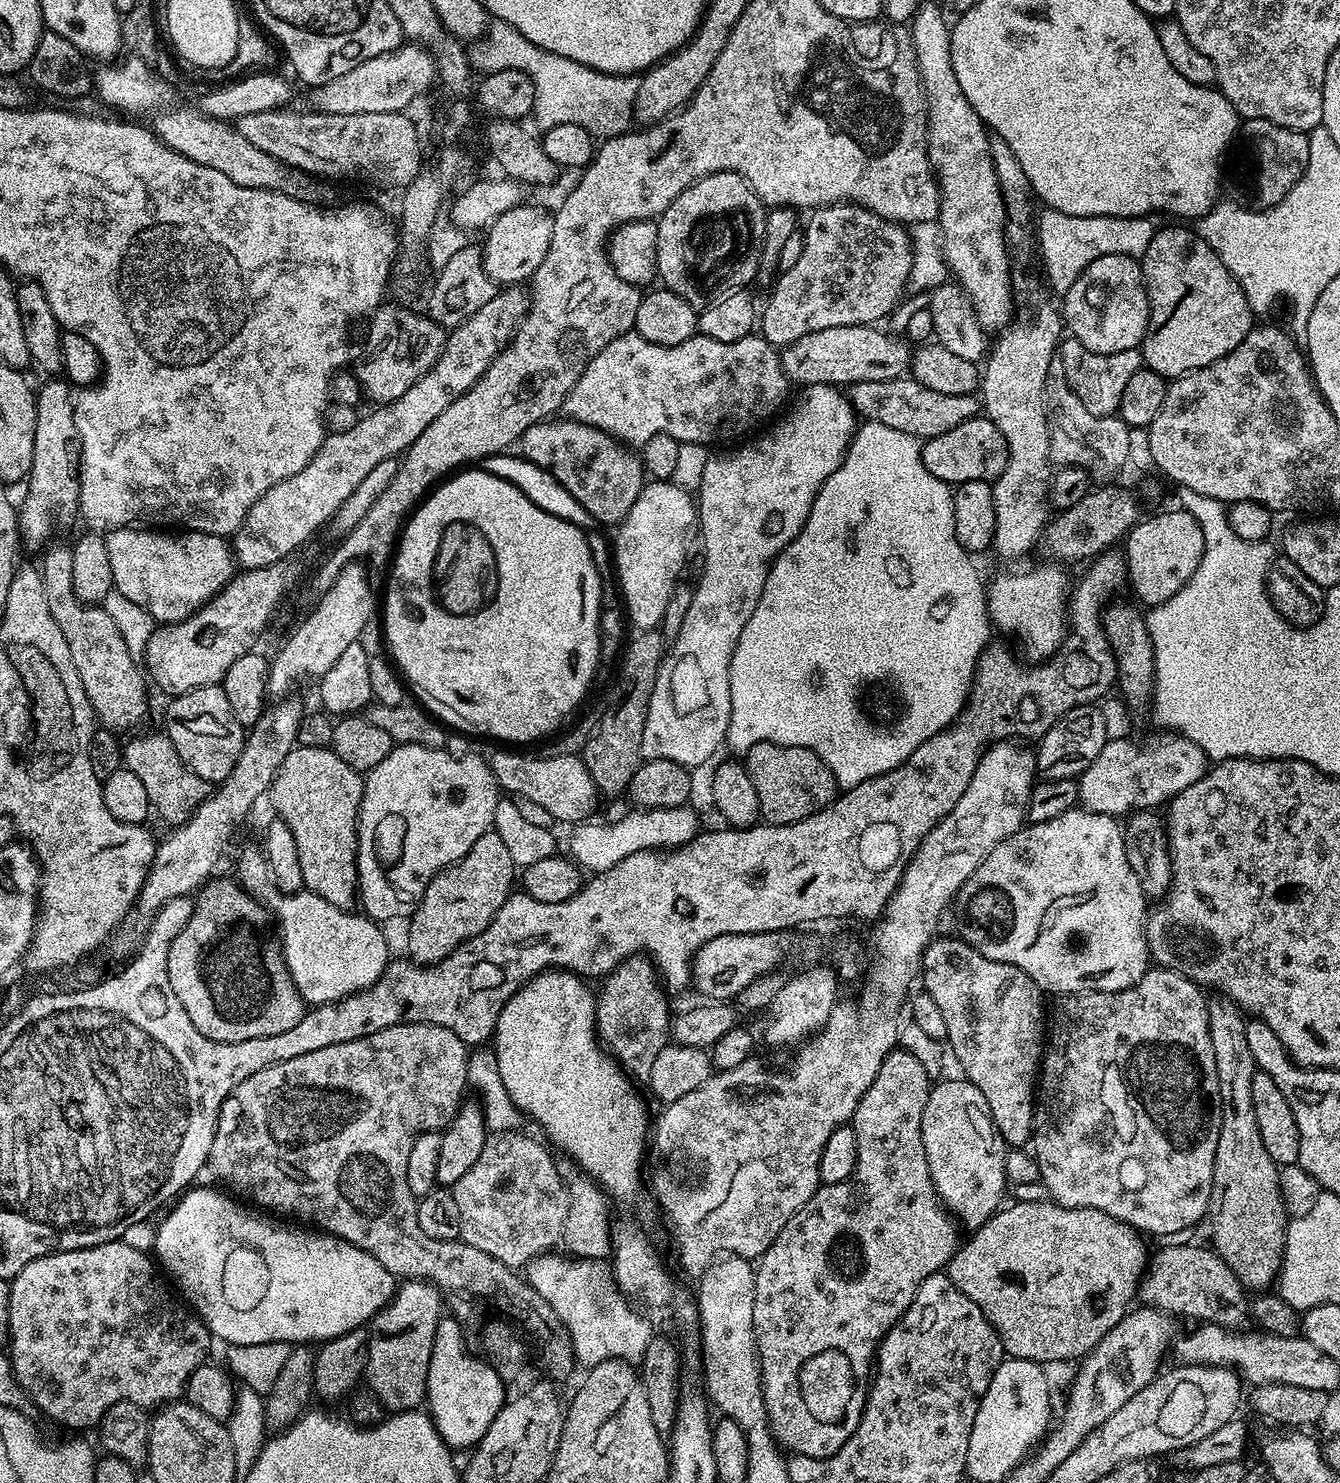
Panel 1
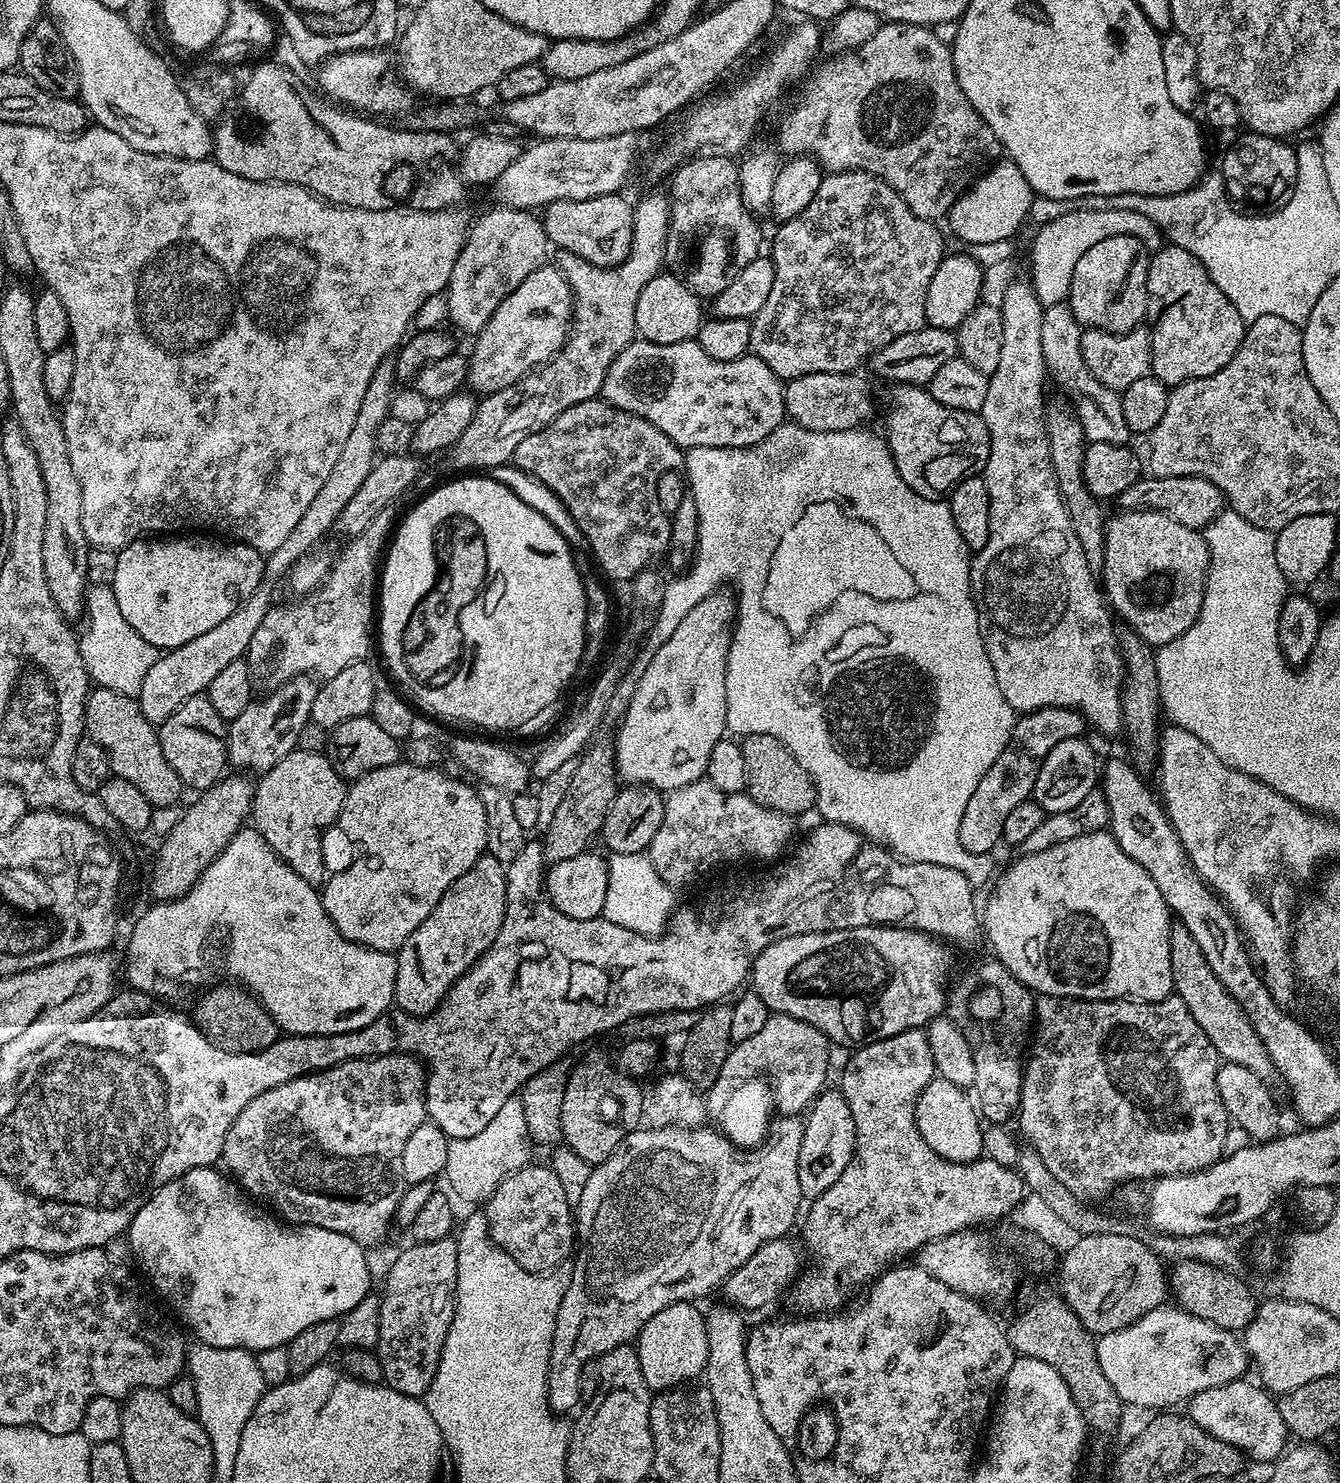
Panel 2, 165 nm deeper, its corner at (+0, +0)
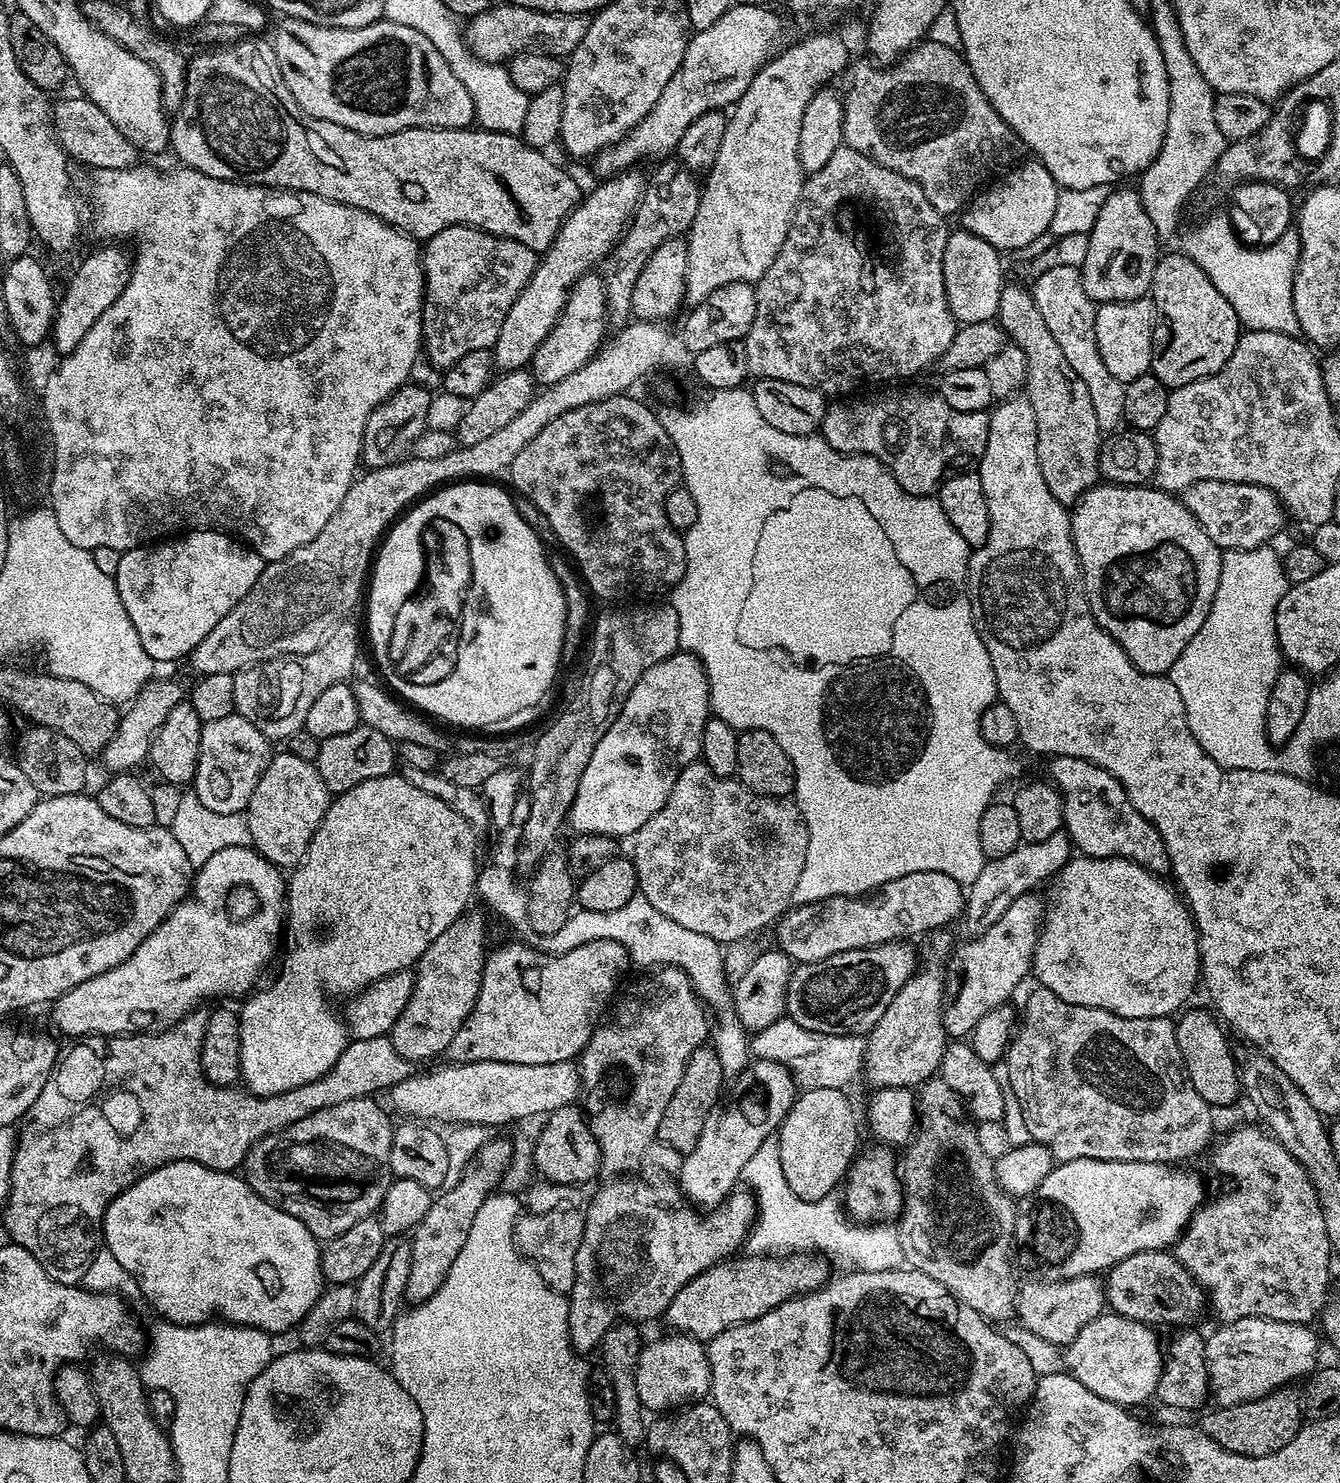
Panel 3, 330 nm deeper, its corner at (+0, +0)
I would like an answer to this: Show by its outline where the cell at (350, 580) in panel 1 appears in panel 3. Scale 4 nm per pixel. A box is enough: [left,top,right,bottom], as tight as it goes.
[194,714,270,814]

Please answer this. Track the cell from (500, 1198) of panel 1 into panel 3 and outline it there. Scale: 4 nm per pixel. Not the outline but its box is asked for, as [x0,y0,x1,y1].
[514,1206,584,1293]

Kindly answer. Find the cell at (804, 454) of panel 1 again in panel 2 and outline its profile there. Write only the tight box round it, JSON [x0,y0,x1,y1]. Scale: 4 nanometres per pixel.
[614,590,737,794]

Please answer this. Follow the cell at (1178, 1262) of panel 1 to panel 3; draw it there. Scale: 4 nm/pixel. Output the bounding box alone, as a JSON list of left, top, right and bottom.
[1014,1275,1105,1346]

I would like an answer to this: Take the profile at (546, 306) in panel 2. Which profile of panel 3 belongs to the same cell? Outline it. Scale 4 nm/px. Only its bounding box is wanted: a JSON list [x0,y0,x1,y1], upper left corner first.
[530,271,609,385]

